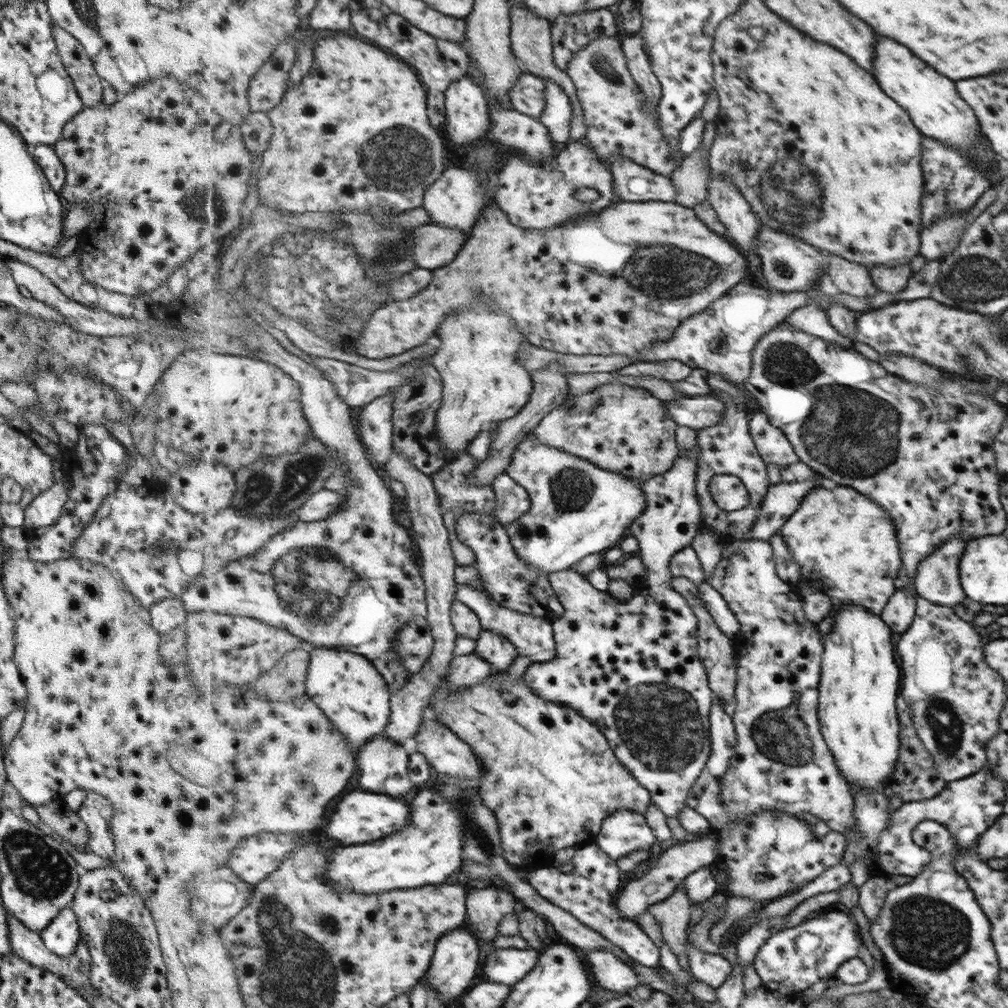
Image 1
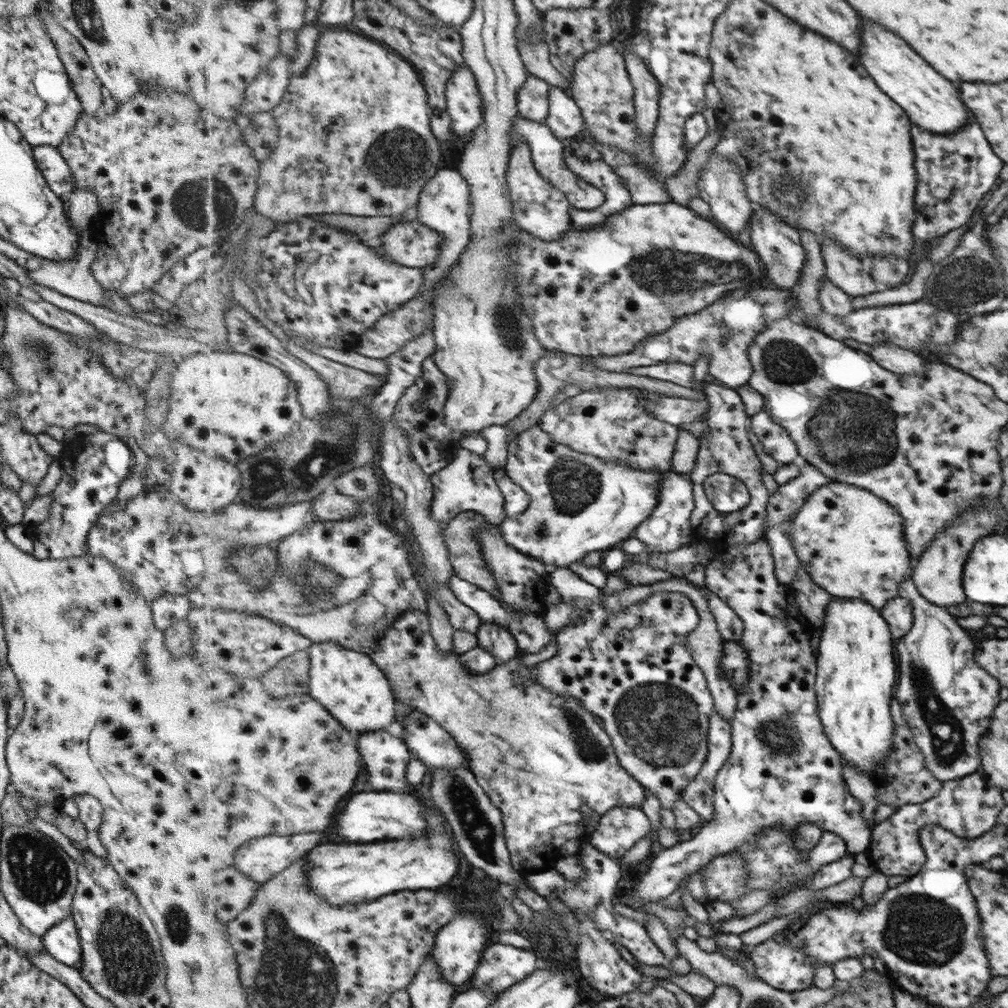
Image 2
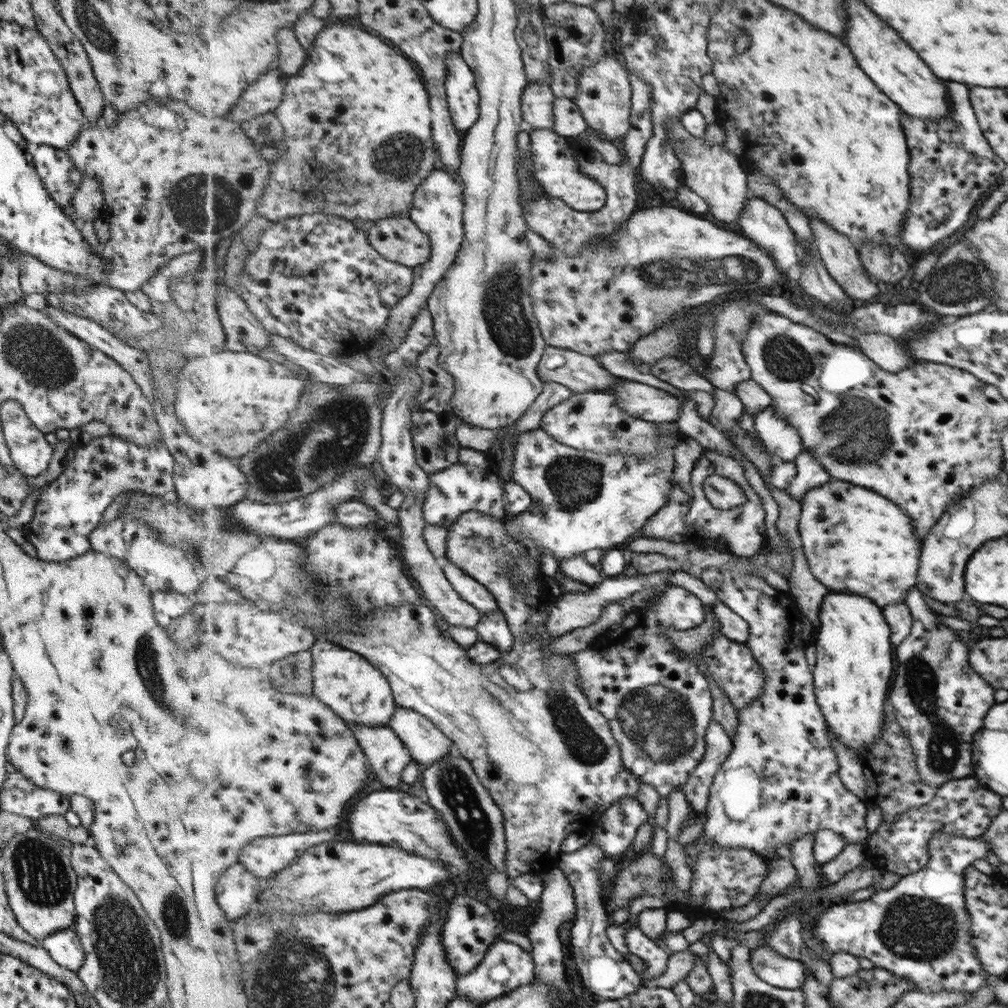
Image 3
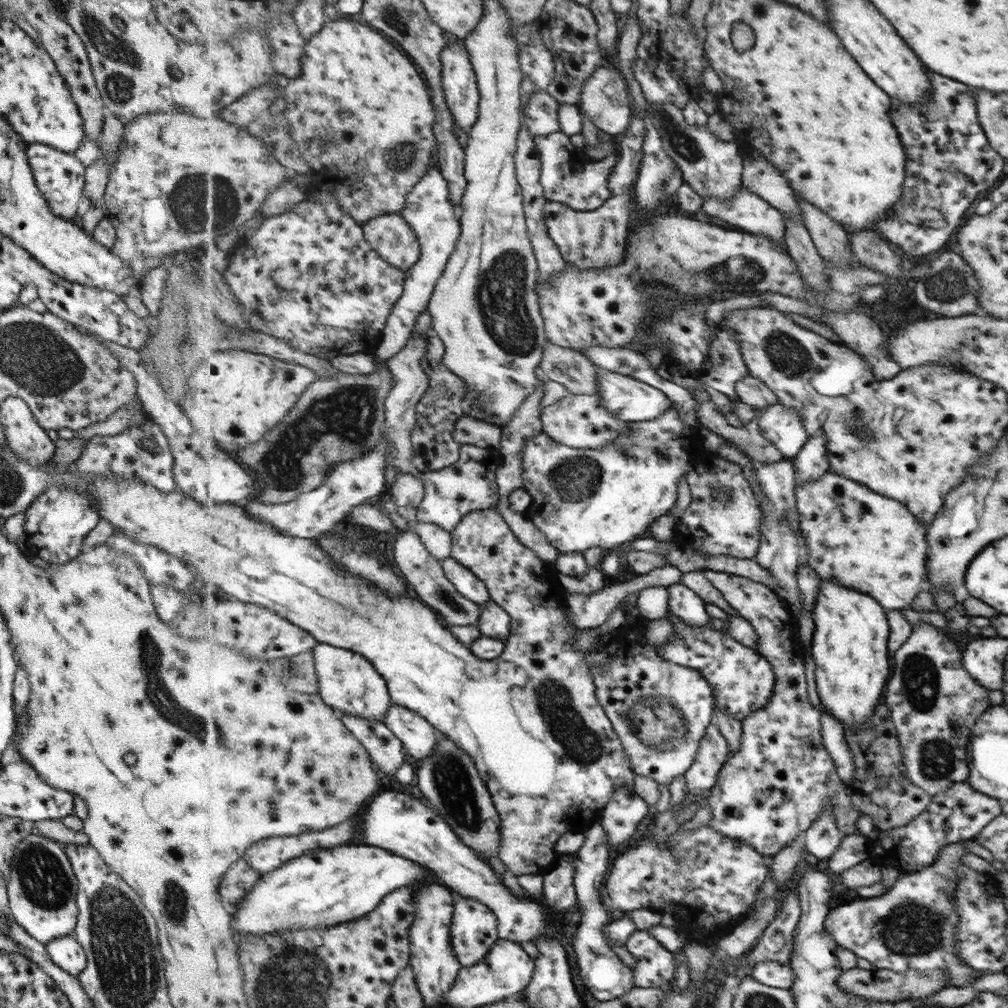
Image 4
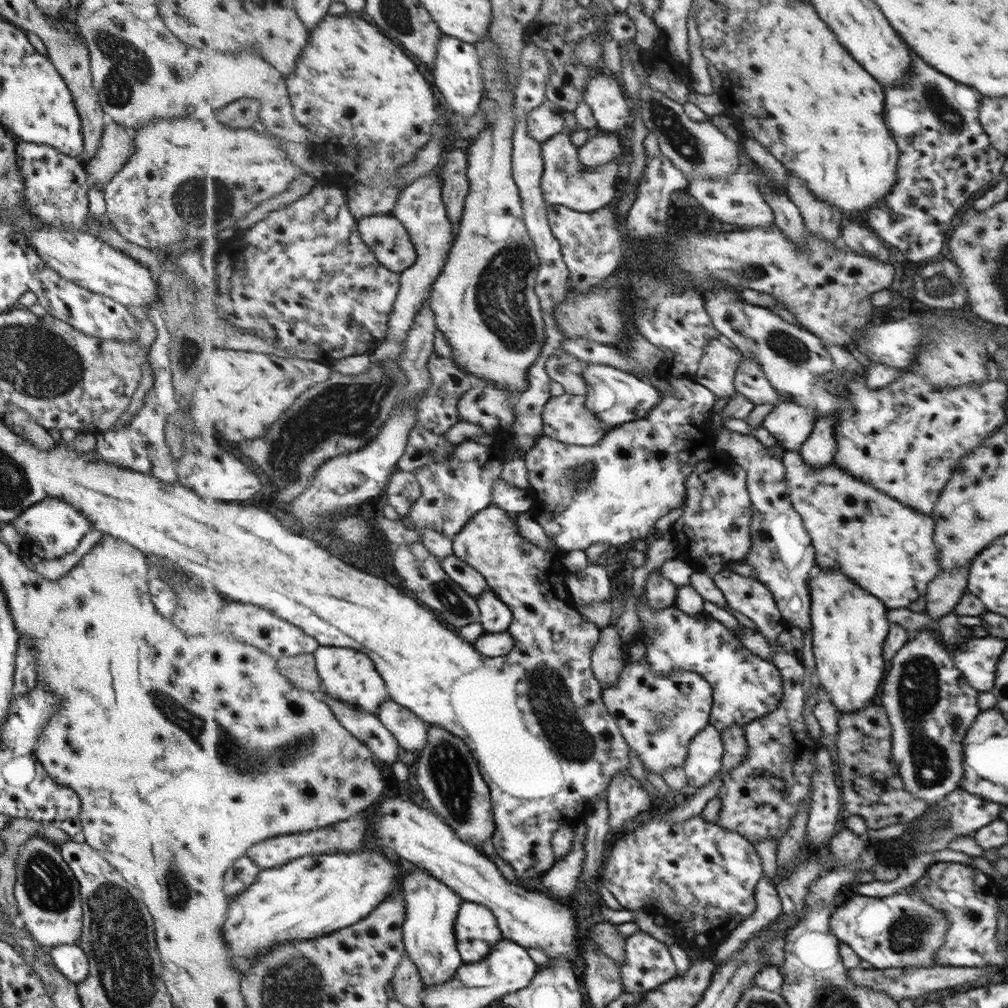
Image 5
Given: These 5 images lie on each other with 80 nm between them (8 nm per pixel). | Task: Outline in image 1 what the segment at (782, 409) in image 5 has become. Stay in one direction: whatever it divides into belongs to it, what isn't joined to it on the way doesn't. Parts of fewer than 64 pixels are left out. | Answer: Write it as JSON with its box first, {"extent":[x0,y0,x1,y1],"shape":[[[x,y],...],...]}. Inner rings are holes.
{"extent":[750,410,800,469],"shape":[[[762,410],[751,415],[750,428],[757,452],[766,464],[774,463],[783,469],[800,461],[789,437],[777,425],[774,425]]]}

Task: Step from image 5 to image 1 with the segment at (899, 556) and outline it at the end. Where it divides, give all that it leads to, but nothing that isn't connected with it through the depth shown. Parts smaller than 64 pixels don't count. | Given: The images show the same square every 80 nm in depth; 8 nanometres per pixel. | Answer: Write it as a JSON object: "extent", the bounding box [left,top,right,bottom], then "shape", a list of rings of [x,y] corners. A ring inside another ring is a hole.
{"extent":[781,485,903,615],"shape":[[[837,485],[834,489],[821,486],[814,488],[784,524],[781,534],[795,555],[795,560],[801,565],[805,578],[839,603],[861,605],[868,608],[870,613],[878,615],[896,592],[898,586],[894,580],[903,564],[893,517],[856,488],[843,485]]]}

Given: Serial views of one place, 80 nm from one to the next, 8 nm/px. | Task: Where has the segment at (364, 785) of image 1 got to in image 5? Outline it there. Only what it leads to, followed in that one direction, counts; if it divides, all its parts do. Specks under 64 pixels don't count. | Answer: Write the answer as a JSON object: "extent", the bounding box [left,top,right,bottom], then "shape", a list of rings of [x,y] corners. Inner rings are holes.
{"extent":[320,692,400,766],"shape":[[[324,692],[320,697],[333,709],[341,725],[345,726],[359,740],[364,741],[373,751],[374,756],[382,760],[383,764],[391,766],[399,760],[397,756],[399,756],[400,742],[383,725],[377,715],[366,714],[358,706],[335,700],[333,696]]]}

